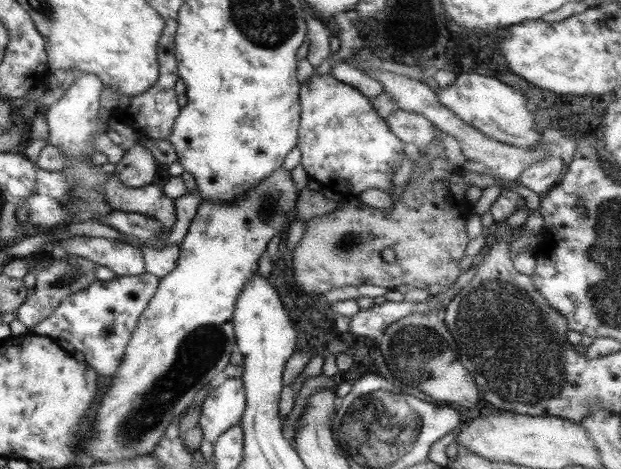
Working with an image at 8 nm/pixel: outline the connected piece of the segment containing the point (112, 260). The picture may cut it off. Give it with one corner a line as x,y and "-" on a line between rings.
73,236
56,243
61,244
67,254
93,260
97,265
111,269
117,277
145,273
143,252
130,243
87,236

